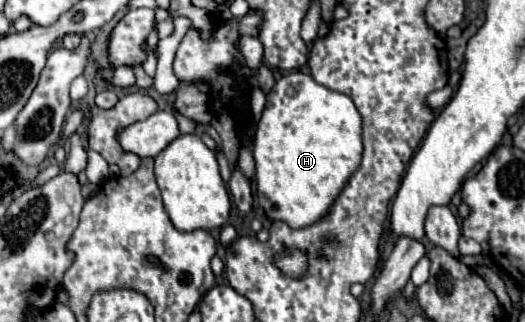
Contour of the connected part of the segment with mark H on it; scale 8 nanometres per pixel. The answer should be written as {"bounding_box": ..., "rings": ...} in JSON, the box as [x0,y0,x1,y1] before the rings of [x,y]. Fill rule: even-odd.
{"bounding_box":[252,71,362,229],"rings":[[[292,71],[276,81],[274,89],[266,95],[266,107],[258,121],[252,151],[256,161],[256,195],[260,207],[270,219],[284,221],[292,229],[304,229],[330,213],[330,207],[346,187],[348,179],[356,173],[362,159],[362,119],[358,117],[350,97],[326,89],[310,75]],[[288,87],[296,89],[294,97],[286,95]]]}

